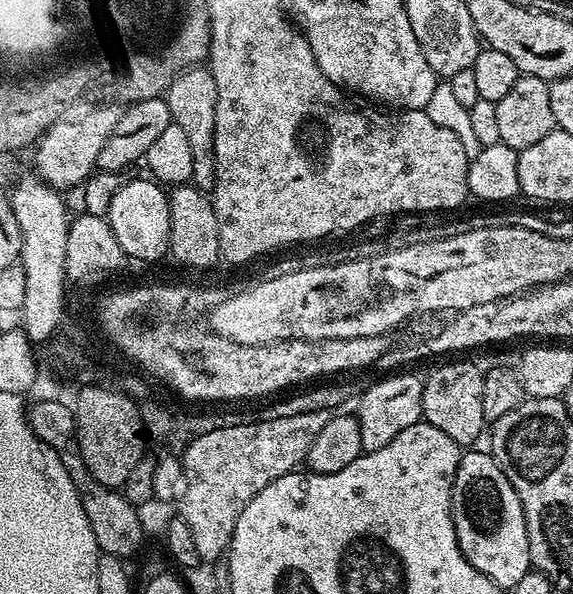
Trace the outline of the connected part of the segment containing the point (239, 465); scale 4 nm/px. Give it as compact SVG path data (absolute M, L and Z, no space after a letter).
M308 412L291 418L258 418L254 424L238 422L226 428L212 428L185 447L183 468L187 475L179 492L179 518L191 529L191 538L195 538L195 550L199 550L202 562L217 560L220 556L222 559L228 553L235 522L239 522L239 514L243 514L247 502L259 490L271 486L275 478L286 476L305 464L311 442L315 442L329 418L329 412Z

